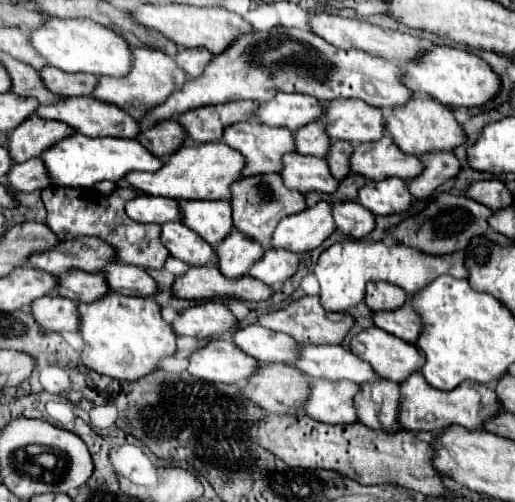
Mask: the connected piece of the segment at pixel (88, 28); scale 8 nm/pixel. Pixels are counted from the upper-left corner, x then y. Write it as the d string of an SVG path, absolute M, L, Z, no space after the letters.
M46 18L42 26L30 30L30 44L50 66L56 66L64 72L124 76L130 70L130 44L126 44L122 36L92 20Z

